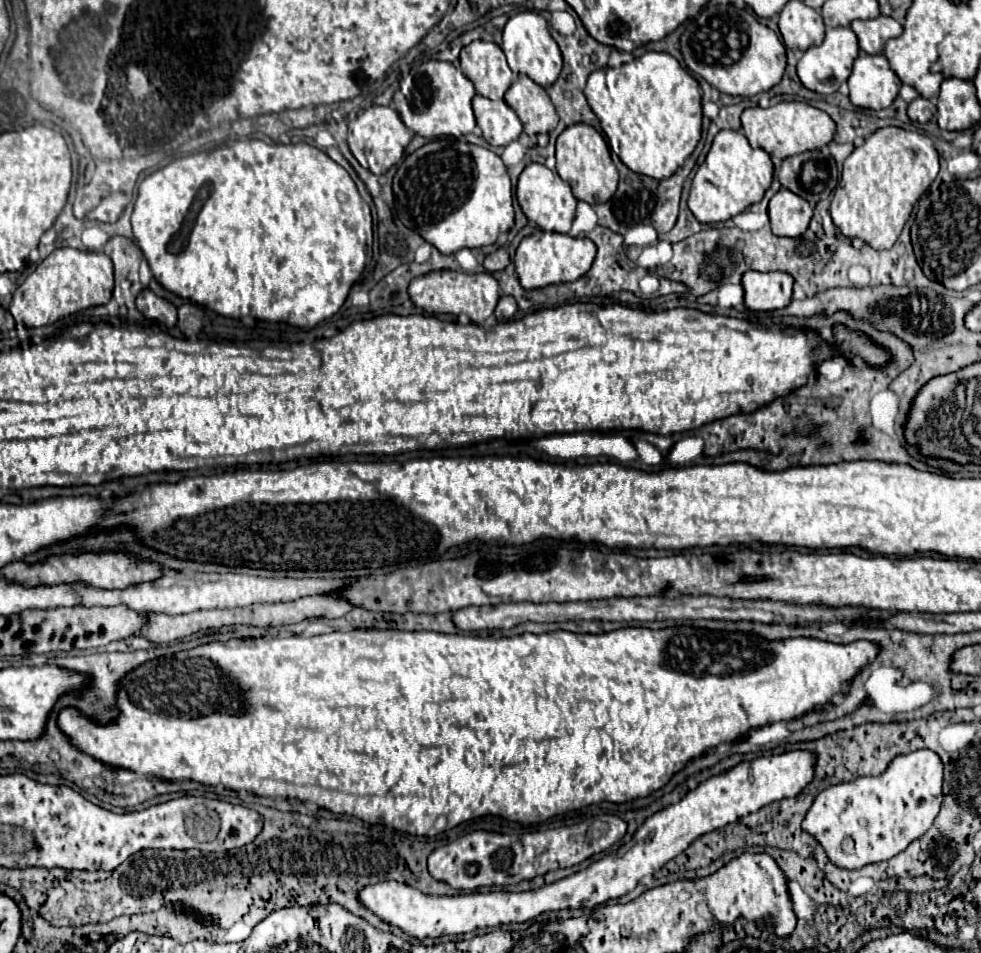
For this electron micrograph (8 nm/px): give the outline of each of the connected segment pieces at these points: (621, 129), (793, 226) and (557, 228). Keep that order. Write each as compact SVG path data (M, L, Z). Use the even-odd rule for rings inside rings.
M645 52L621 68L607 68L607 86L605 86L605 70L595 70L589 74L585 96L601 122L601 130L605 132L611 151L615 152L621 162L643 176L651 178L669 178L695 150L701 138L701 88L699 82L671 56L665 52Z
M781 188L769 202L769 218L771 230L777 236L799 238L805 234L809 220L813 216L813 208L809 202L787 188Z
M527 164L525 170L519 176L517 184L517 202L527 216L529 222L535 226L549 230L549 232L561 232L567 234L571 230L571 224L575 220L575 206L577 198L571 192L571 186L559 178L557 172L549 170L543 164Z

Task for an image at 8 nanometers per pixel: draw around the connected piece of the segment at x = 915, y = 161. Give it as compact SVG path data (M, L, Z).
M895 126L879 128L845 160L829 214L845 236L861 238L875 250L887 250L897 242L913 206L937 172L939 156L929 136Z

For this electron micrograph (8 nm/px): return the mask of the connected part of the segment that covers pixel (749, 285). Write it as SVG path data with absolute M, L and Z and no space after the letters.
M747 270L743 274L745 306L755 312L769 312L785 308L791 300L793 278L785 272L755 272Z

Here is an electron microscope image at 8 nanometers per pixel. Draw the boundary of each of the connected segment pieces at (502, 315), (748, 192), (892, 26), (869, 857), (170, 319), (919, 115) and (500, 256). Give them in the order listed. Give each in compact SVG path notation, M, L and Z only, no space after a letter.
M501 296L501 298L499 298L499 304L497 304L497 308L495 308L495 316L497 316L499 320L511 320L511 318L515 316L515 312L517 312L517 302L515 302L515 298L513 298L513 296Z
M725 130L713 140L713 146L693 176L689 192L689 210L699 222L715 224L741 214L751 204L759 202L773 180L773 162L765 150L751 148L741 132Z
M883 14L873 20L855 20L851 22L851 28L857 34L859 48L865 50L867 54L883 52L885 42L903 32L901 24L895 18L889 18Z
M923 748L909 754L901 754L895 756L885 768L885 772L879 776L861 776L855 782L837 784L821 792L813 806L809 808L803 820L803 828L805 832L815 836L815 840L825 848L829 860L833 860L833 864L841 868L863 868L873 862L883 862L903 852L913 840L921 838L929 830L943 802L941 786L943 786L943 760L939 758L937 752Z
M145 288L139 296L137 296L137 308L151 320L159 320L165 326L173 326L177 322L177 308L167 302L165 298L155 296L149 288Z
M917 96L911 104L909 104L909 108L907 108L907 114L909 114L909 118L913 120L913 122L927 122L927 120L931 120L931 116L935 114L935 104L931 102L931 100L927 100L927 98L923 98L923 96Z
M499 248L497 252L493 252L493 254L485 256L485 260L483 260L483 268L485 268L487 272L503 270L507 264L509 264L509 254L507 254L507 250L505 250L505 248Z

